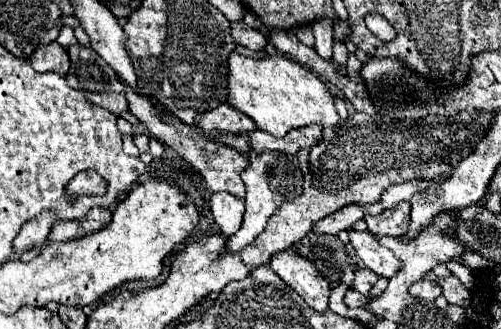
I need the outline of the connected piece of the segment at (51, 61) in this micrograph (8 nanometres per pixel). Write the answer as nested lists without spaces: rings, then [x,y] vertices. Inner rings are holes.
[[[57,41],[45,43],[43,47],[35,49],[35,55],[29,57],[35,71],[55,71],[55,73],[67,73],[69,71],[69,55],[67,49],[61,47]]]

